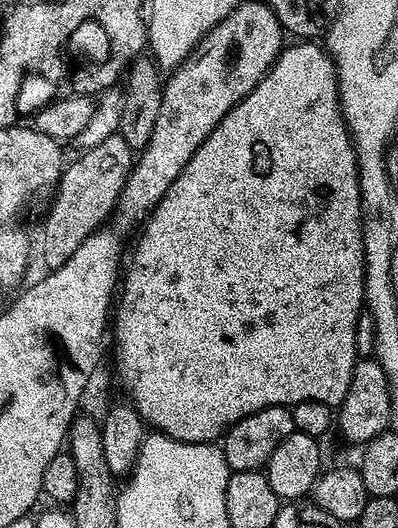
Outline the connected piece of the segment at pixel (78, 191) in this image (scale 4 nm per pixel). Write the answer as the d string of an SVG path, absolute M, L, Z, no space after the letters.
M116 134L97 146L80 151L80 156L64 167L63 175L59 177L54 189L55 205L48 210L47 217L43 220L44 269L60 268L62 264L69 262L69 258L73 258L73 250L77 250L77 246L81 246L85 238L108 223L109 217L114 213L115 203L123 193L127 175L133 167L131 146L131 140Z

